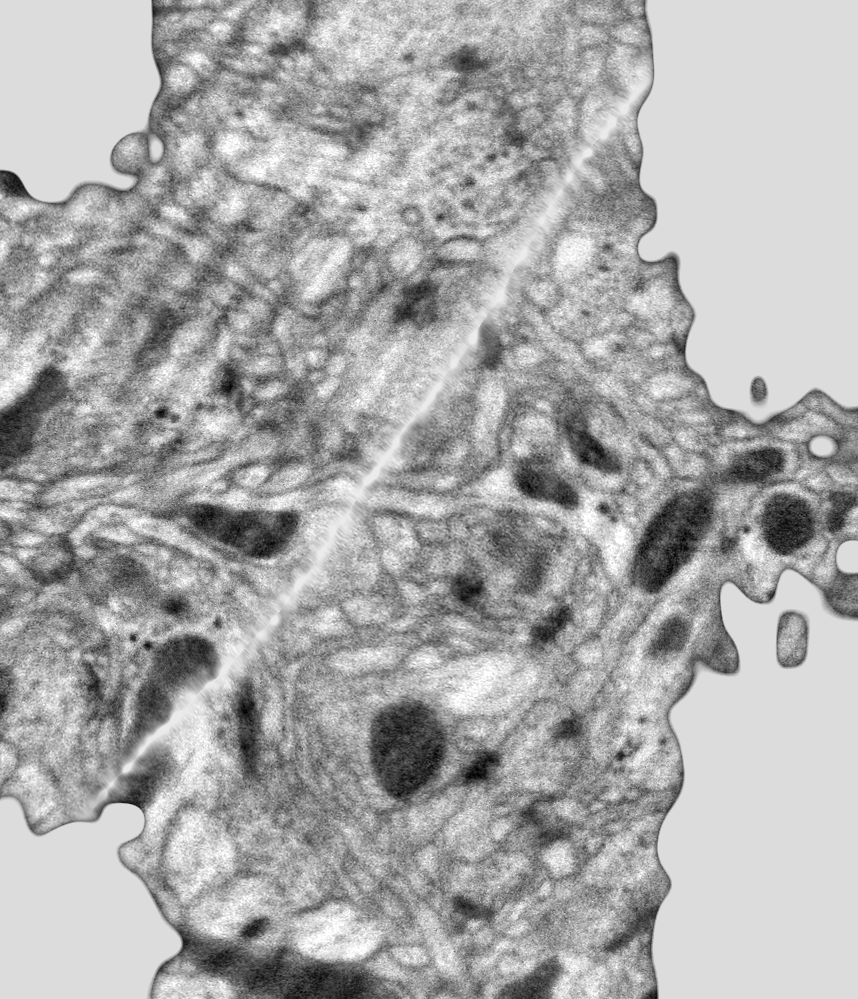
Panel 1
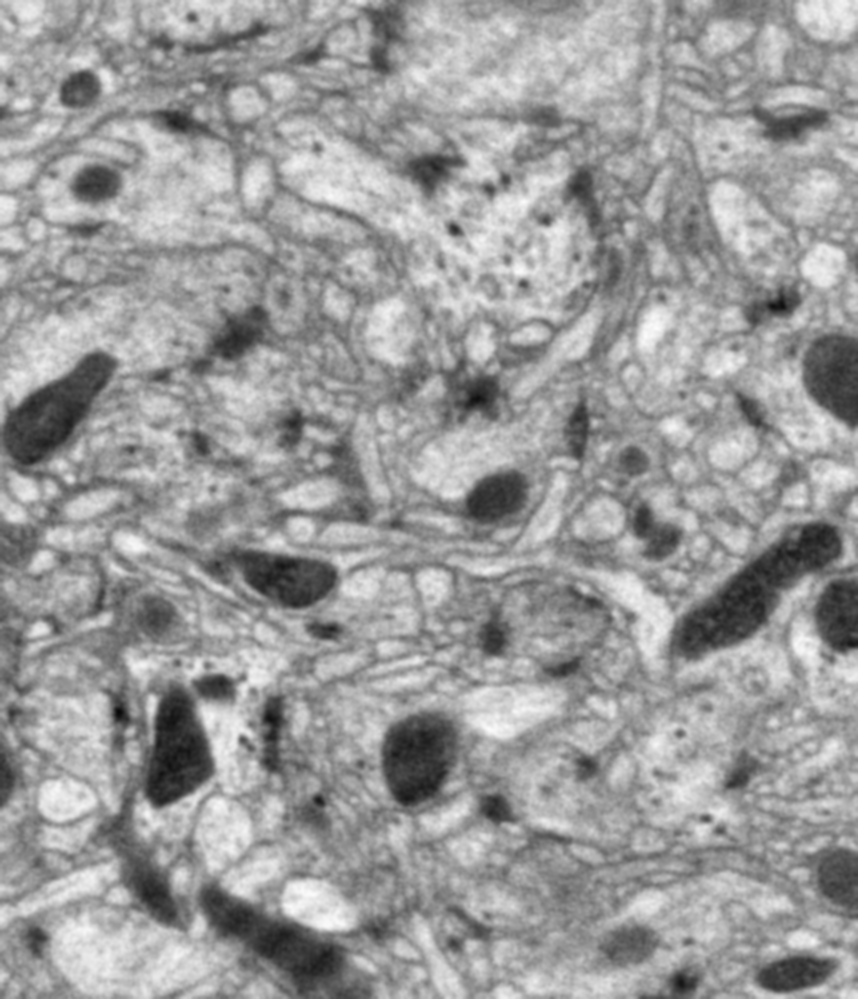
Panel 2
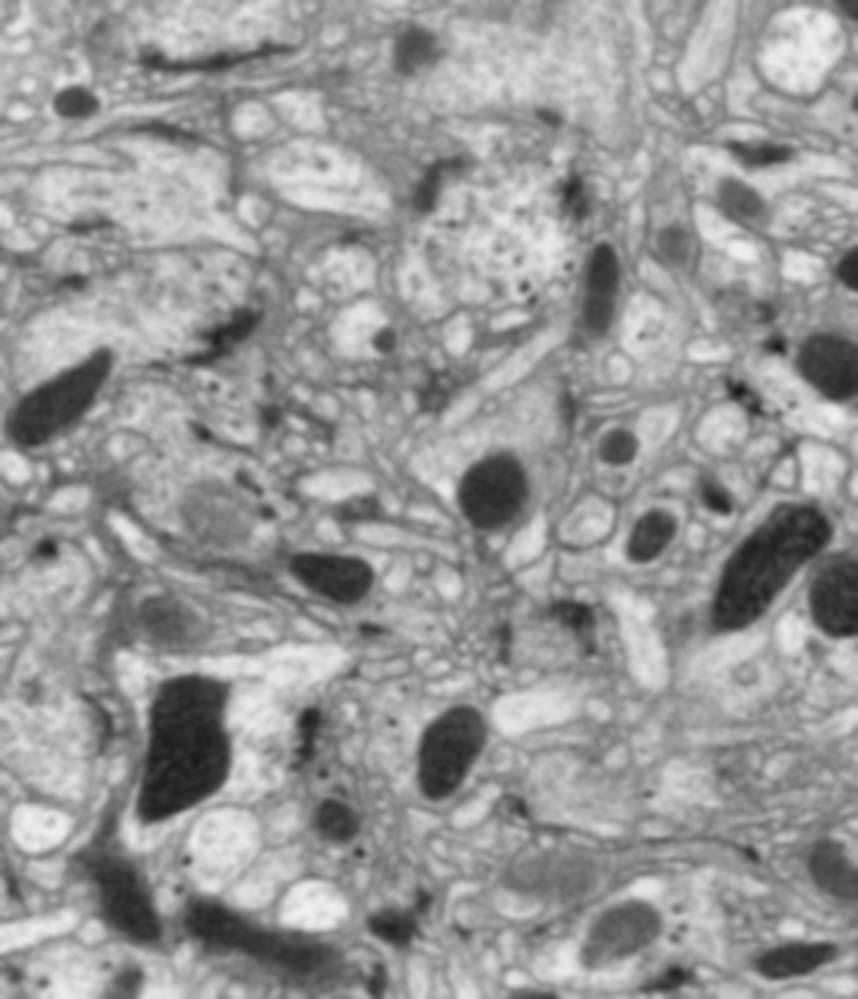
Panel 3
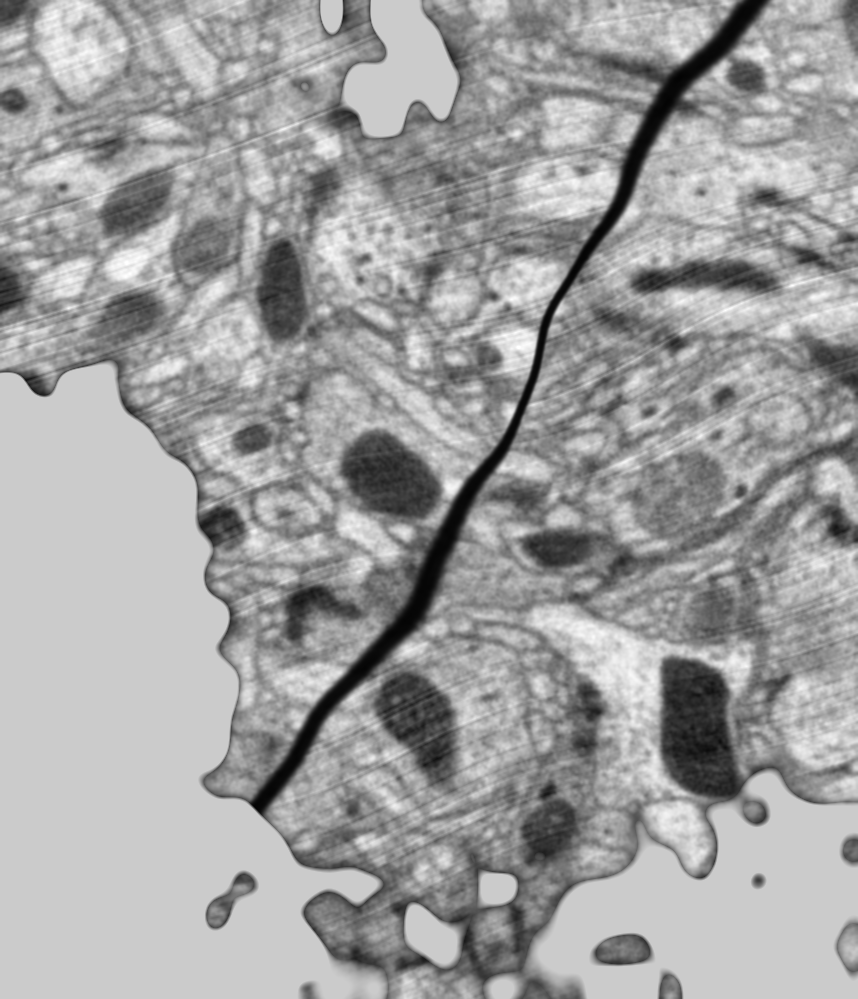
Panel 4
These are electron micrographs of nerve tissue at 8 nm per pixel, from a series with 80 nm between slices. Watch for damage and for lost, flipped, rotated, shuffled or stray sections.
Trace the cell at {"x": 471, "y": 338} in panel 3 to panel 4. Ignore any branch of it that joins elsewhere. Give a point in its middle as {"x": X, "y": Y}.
{"x": 419, "y": 345}

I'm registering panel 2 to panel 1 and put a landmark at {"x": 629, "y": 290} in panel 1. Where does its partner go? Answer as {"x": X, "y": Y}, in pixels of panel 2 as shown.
{"x": 707, "y": 352}

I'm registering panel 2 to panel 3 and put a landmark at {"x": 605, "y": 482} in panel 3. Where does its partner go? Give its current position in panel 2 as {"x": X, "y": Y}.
{"x": 618, "y": 490}

